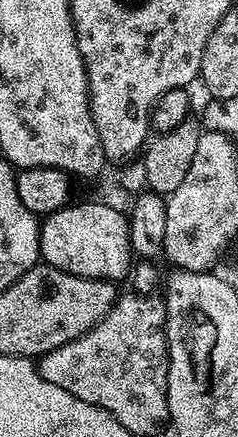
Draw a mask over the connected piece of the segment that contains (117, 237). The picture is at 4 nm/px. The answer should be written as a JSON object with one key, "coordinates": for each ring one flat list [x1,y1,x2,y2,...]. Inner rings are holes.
{"coordinates":[[69,202,57,212,49,212,43,217,40,224,40,251,39,259,63,272,69,272,75,276,85,276,91,280,111,280,120,282,129,275,134,263,134,253,131,246,131,238,128,235,129,217,118,210,112,210,109,206,99,202,93,204,75,204]]}

